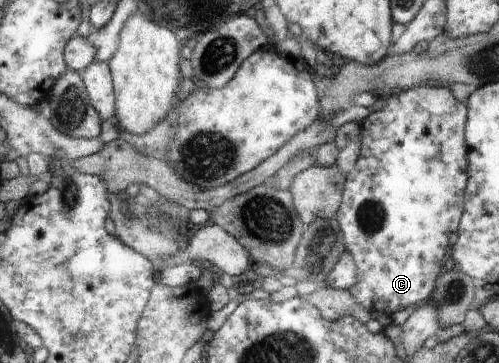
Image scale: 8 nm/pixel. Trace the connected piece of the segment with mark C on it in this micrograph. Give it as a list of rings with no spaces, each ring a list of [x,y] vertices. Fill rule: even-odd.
[[[422,84],[411,89],[395,90],[385,97],[385,107],[380,110],[370,111],[369,115],[360,122],[360,134],[358,136],[361,147],[360,156],[354,170],[345,177],[344,198],[338,214],[338,224],[344,236],[345,250],[352,254],[357,266],[357,283],[351,288],[351,295],[358,304],[370,312],[384,312],[388,316],[408,308],[430,302],[438,278],[446,274],[446,258],[452,255],[452,247],[455,245],[458,225],[464,214],[465,194],[469,182],[468,143],[466,140],[466,106],[452,94],[448,88],[442,88],[442,84]]]

